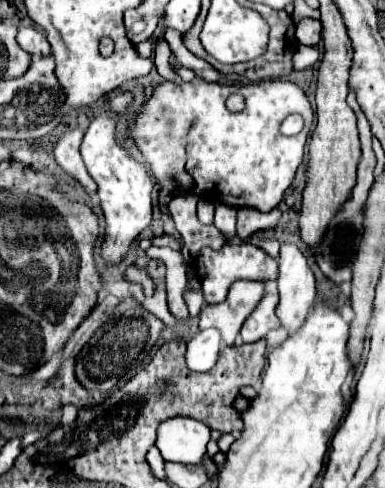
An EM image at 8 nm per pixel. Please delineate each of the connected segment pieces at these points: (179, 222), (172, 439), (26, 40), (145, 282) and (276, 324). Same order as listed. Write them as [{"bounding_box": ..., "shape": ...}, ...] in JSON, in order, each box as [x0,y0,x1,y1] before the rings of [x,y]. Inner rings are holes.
[{"bounding_box":[168,196,224,262],"shape":[[[174,196],[168,204],[170,214],[174,218],[174,224],[178,232],[182,234],[184,246],[182,256],[186,262],[192,262],[204,246],[210,246],[214,250],[220,250],[224,246],[224,236],[216,226],[204,226],[198,222],[196,216],[196,196]]]},{"bounding_box":[156,416,210,464],"shape":[[[176,416],[158,428],[156,448],[164,460],[180,464],[200,464],[210,440],[210,428],[194,418]]]},{"bounding_box":[18,28,50,56],"shape":[[[20,28],[18,44],[32,56],[50,56],[48,40],[34,28]]]},{"bounding_box":[126,264,154,296],"shape":[[[134,264],[134,266],[130,266],[130,268],[126,270],[126,276],[128,276],[128,280],[130,280],[130,282],[140,282],[140,284],[144,286],[146,296],[152,296],[152,294],[154,294],[152,280],[150,280],[150,276],[146,274],[146,270],[140,270],[140,268]]]},{"bounding_box":[240,294,280,342],"shape":[[[266,294],[262,298],[262,302],[258,302],[258,306],[254,308],[254,314],[250,314],[250,318],[244,322],[240,336],[242,342],[256,342],[260,338],[264,338],[268,334],[268,330],[272,328],[280,328],[280,320],[276,318],[274,310],[278,304],[278,294]]]}]

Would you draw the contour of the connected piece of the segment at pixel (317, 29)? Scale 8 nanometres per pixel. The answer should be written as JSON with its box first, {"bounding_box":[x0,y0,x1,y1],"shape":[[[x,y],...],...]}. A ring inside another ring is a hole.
{"bounding_box":[296,18,322,46],"shape":[[[302,18],[302,20],[296,24],[296,38],[298,38],[300,44],[308,44],[308,46],[320,44],[320,40],[322,40],[320,32],[322,32],[320,20]]]}

